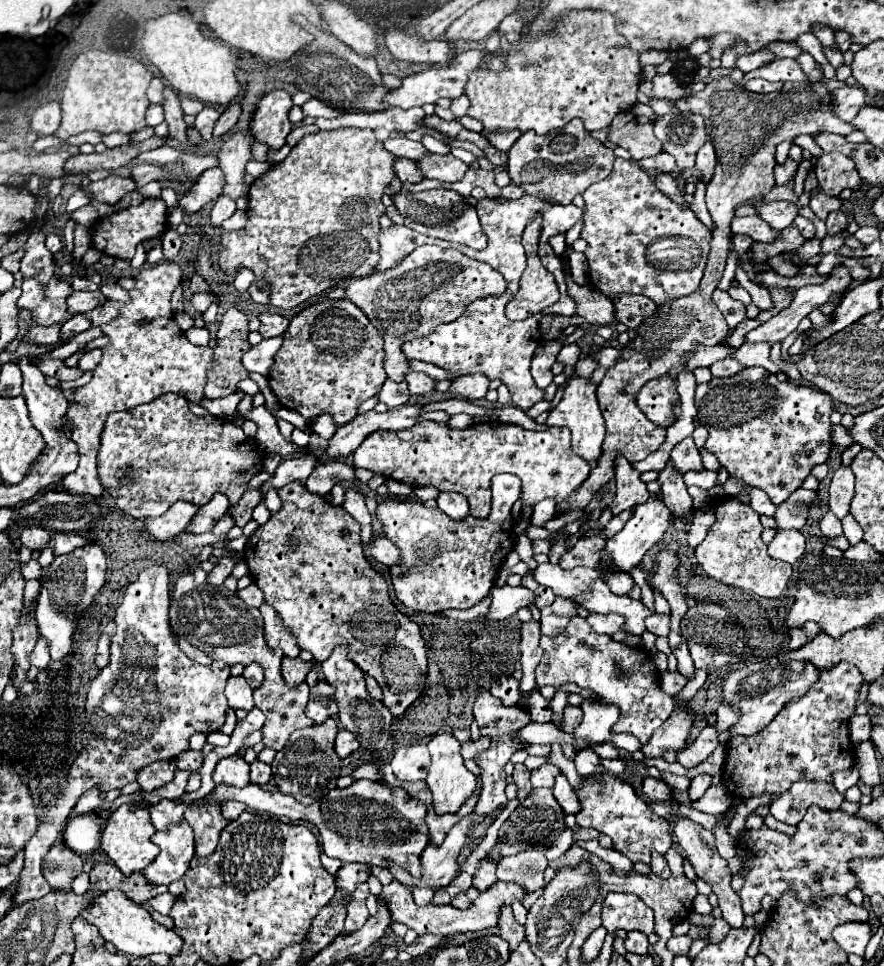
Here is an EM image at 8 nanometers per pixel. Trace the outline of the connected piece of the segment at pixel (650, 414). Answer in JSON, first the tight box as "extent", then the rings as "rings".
{"extent":[636,377,680,429],"rings":[[[658,377],[654,381],[648,381],[636,397],[640,411],[644,411],[644,415],[658,427],[668,429],[676,421],[674,405],[680,403],[680,395],[676,391],[674,377]]]}

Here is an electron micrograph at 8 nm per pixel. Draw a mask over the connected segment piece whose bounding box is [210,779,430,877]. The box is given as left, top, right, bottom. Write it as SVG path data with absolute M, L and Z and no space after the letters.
M358 779L346 789L332 789L322 803L316 801L312 805L302 805L290 795L282 795L278 791L264 791L260 785L246 785L242 789L218 785L212 793L214 799L226 803L228 799L236 799L246 803L254 811L266 811L268 815L288 817L290 821L308 821L318 827L322 833L322 849L328 857L340 859L342 863L368 863L374 867L388 867L386 861L408 871L412 877L422 877L420 855L426 849L430 837L424 821L426 805L408 795L402 787L386 787L382 783Z

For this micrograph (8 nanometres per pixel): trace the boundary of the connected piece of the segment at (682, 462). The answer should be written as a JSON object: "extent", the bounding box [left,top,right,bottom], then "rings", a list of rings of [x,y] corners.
{"extent":[670,437,702,473],"rings":[[[686,437],[684,441],[680,441],[680,443],[672,449],[670,459],[674,461],[674,465],[676,465],[676,469],[678,469],[680,473],[702,469],[700,453],[698,453],[698,447],[694,445],[694,439],[692,439],[692,437]]]}

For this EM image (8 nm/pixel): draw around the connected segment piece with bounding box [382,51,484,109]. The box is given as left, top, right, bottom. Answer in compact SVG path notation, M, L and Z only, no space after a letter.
M482 51L460 53L460 55L452 57L452 63L448 67L430 67L430 69L418 73L418 75L402 79L402 85L398 89L386 93L382 101L386 105L396 105L396 107L402 107L402 109L410 109L410 107L418 107L418 105L426 105L426 103L436 103L440 97L448 97L448 99L460 97L464 93L468 73L474 71L476 67L482 67L482 59L484 59Z

